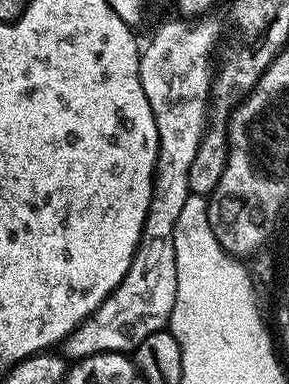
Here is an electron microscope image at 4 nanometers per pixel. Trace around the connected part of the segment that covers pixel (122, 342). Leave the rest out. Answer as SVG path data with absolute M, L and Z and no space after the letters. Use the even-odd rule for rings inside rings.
M210 21L177 22L164 24L151 37L150 44L147 47L145 44L140 51L140 85L144 85L144 97L148 97L148 105L152 105L152 117L156 117L158 130L158 160L154 166L153 195L144 221L142 236L120 285L116 285L114 292L95 309L92 317L87 317L62 340L61 354L70 361L77 361L89 355L99 355L105 351L133 352L134 348L140 345L140 341L144 341L144 337L163 330L169 324L172 305L176 305L174 226L176 217L180 217L180 208L191 195L188 169L192 167L192 157L196 157L202 130L206 127L206 108L212 82L212 52L220 37L219 24L217 27L214 23L206 23Z

